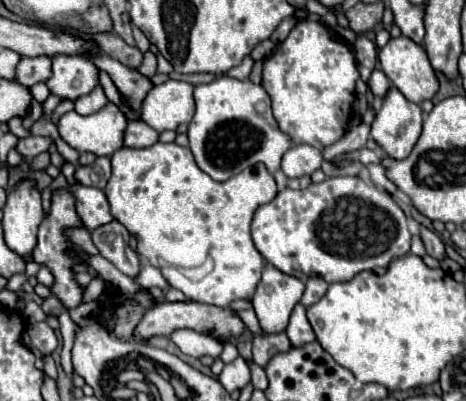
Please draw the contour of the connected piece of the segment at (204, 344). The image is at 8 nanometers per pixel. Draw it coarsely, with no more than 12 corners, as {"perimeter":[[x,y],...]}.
{"perimeter":[[175,330],[167,336],[183,354],[217,358],[223,344],[207,334]]}

